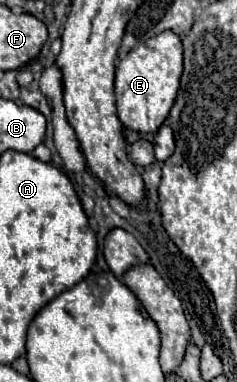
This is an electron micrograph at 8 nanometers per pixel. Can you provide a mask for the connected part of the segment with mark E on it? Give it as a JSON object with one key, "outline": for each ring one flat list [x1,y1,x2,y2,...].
{"outline":[[160,33,146,39,140,47,130,49,130,53,118,61,116,79,114,79,114,95,118,119,130,131,138,131,142,135,156,133,160,125,166,121,170,107,174,105,182,75,182,43,174,33]]}

